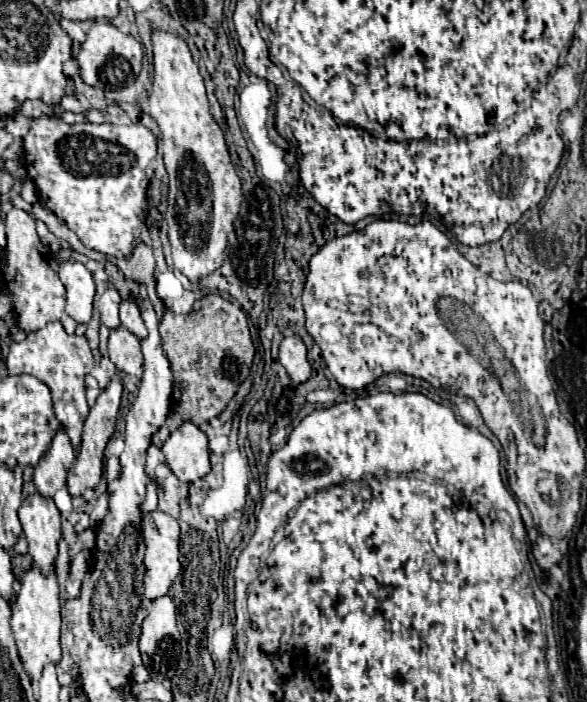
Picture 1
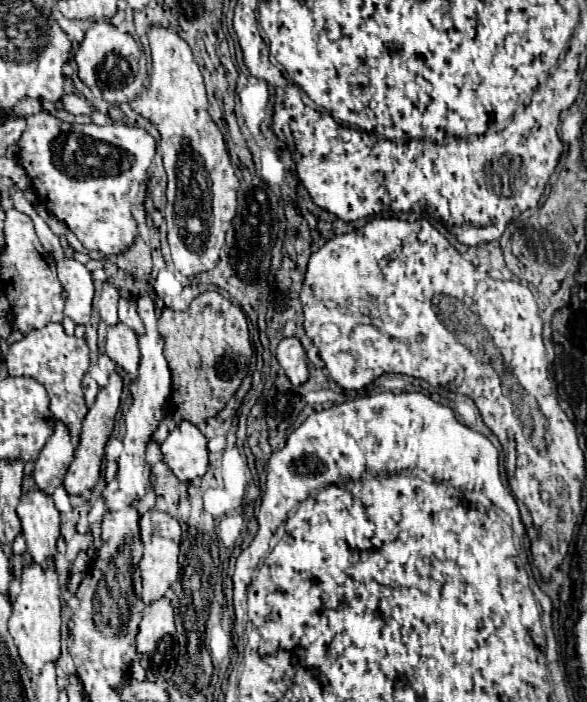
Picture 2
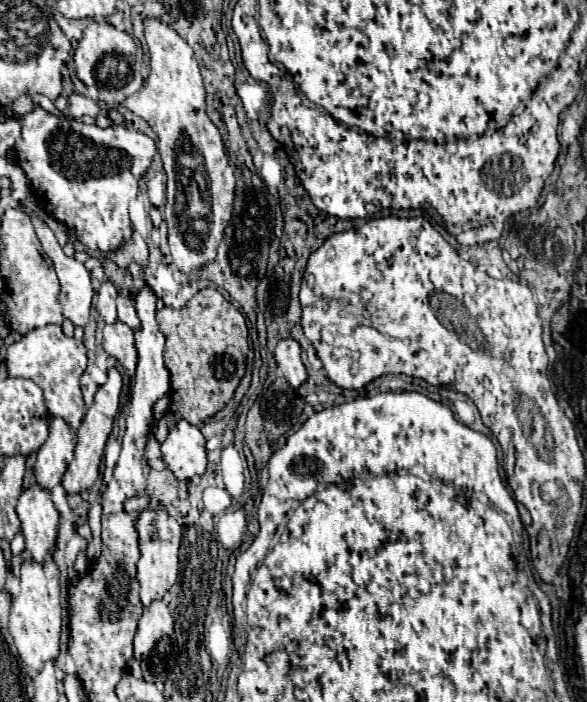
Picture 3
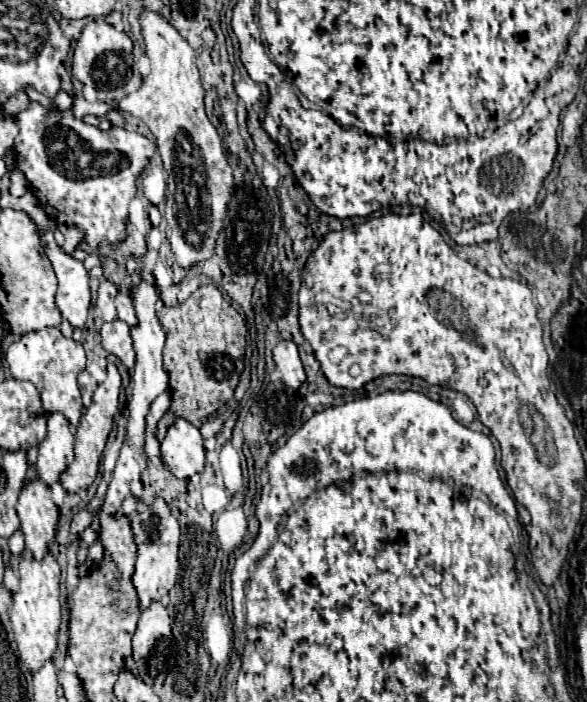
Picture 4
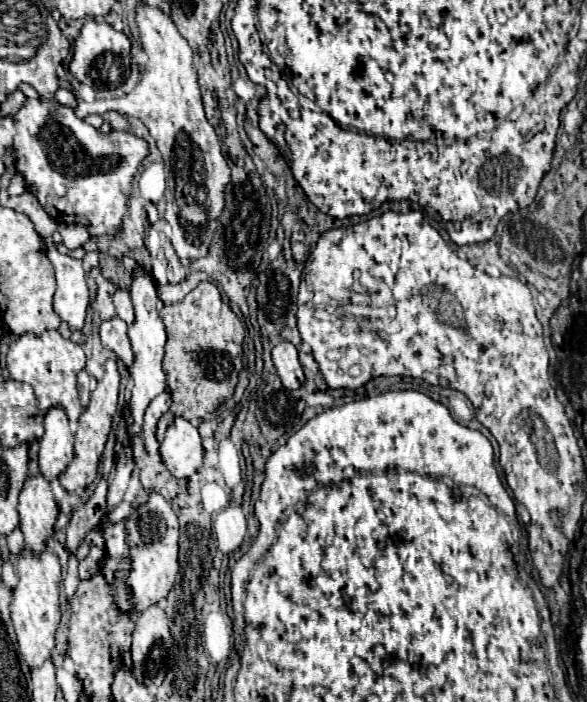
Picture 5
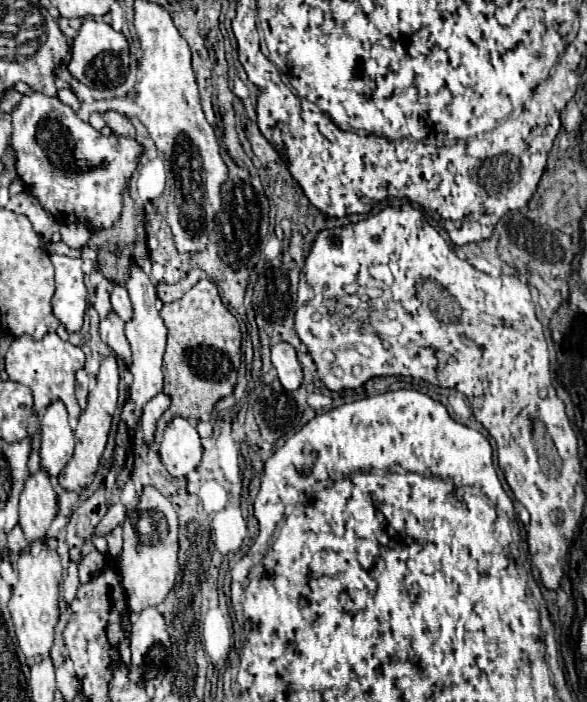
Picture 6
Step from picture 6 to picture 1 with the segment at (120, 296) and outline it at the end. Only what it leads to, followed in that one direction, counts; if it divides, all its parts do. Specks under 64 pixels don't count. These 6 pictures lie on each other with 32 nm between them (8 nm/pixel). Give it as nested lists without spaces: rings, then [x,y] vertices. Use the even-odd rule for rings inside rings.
[[[122,302],[120,304],[120,320],[122,320],[122,326],[126,330],[130,330],[134,336],[138,336],[140,340],[146,336],[146,326],[144,326],[140,310],[134,302]]]

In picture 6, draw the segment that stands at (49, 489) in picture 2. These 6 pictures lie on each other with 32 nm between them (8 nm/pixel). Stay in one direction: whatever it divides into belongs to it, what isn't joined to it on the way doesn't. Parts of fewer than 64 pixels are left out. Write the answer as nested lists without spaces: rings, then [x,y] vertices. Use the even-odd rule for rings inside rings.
[[[60,400],[52,402],[42,418],[40,468],[56,478],[74,454],[74,434],[68,426],[68,414]]]

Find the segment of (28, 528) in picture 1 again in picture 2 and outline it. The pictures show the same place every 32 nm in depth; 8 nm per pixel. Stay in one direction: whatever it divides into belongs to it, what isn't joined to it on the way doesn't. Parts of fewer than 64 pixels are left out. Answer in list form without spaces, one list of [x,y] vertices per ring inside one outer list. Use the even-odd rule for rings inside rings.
[[[40,490],[28,492],[18,504],[18,518],[22,522],[22,534],[30,556],[36,564],[48,568],[60,538],[60,514],[52,498]]]

